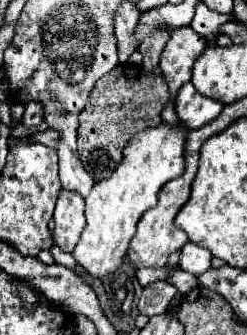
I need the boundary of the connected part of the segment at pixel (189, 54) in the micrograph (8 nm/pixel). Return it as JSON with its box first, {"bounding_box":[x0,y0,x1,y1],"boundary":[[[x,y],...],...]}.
{"bounding_box":[160,27,206,121],"boundary":[[[180,27],[170,35],[160,55],[162,79],[166,81],[170,93],[170,99],[162,111],[162,121],[178,121],[176,107],[174,107],[176,91],[190,81],[192,61],[204,51],[204,47],[206,47],[206,39],[198,35],[192,27]]]}

